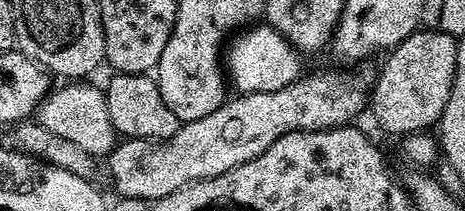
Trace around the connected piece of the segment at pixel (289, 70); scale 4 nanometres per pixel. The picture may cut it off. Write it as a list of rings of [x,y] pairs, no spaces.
[[[269,24],[251,25],[245,32],[239,33],[233,42],[228,50],[228,78],[238,94],[276,92],[303,77],[303,55],[295,50],[293,44],[273,26]]]

